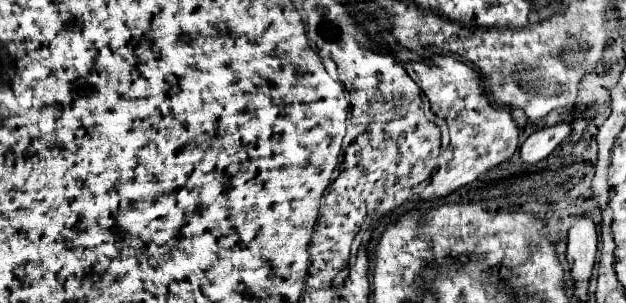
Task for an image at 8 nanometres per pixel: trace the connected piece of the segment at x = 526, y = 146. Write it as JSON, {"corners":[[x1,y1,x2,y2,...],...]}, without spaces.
{"corners":[[557,124,557,126,537,130,521,144,521,150,519,150,521,160,527,164,537,164,539,160,547,158,557,148,557,144,569,134,571,134,569,124]]}

